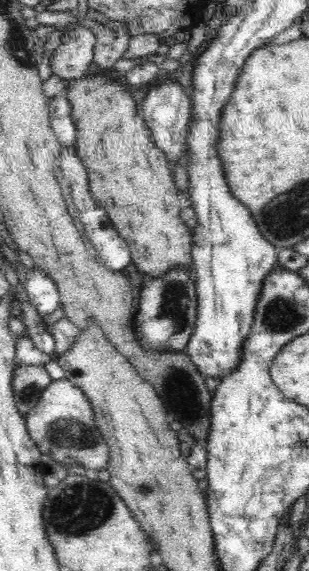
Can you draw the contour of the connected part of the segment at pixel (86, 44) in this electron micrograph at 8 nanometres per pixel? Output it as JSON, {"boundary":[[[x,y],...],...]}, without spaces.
{"boundary":[[[86,26],[77,27],[51,54],[53,75],[65,82],[89,76],[96,45],[95,33]]]}

